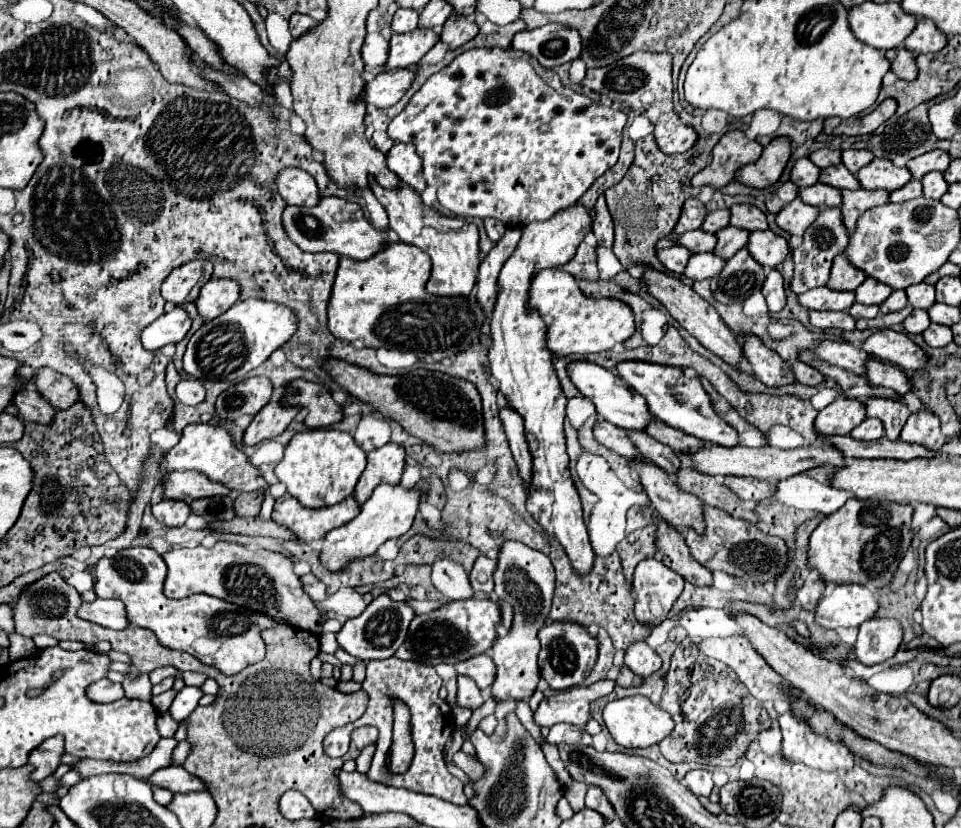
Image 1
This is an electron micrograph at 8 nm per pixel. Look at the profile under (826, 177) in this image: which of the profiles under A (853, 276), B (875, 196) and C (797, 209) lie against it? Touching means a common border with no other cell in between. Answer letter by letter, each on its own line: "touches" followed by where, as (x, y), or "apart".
A: apart
B: touches (850, 189)
C: apart

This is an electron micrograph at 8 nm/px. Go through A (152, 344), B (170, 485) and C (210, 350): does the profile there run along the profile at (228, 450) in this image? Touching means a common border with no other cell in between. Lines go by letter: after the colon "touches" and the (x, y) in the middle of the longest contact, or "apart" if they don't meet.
A: apart
B: touches (205, 476)
C: apart

